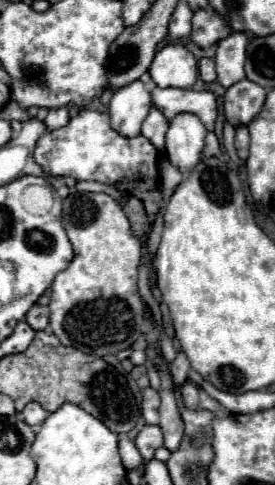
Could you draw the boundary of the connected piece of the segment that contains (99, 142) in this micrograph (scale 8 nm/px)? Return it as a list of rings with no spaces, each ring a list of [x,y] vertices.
[[[82,110],[78,116],[70,118],[66,128],[46,132],[38,140],[34,160],[48,176],[70,176],[78,182],[94,180],[116,188],[122,194],[120,206],[130,220],[132,234],[146,244],[146,236],[154,228],[154,220],[164,198],[160,184],[162,178],[158,172],[158,150],[148,138],[142,134],[126,138],[112,128],[108,112]]]

